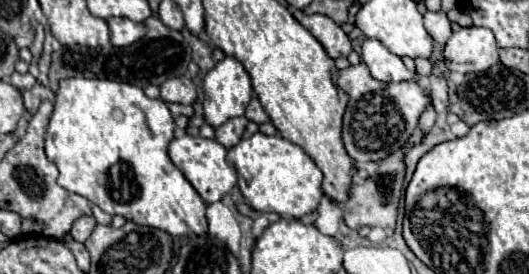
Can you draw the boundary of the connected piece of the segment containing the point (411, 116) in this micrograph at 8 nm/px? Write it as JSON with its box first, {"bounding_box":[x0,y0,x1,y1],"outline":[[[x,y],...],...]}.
{"bounding_box":[336,62,432,164],"outline":[[[362,62],[358,66],[348,66],[346,70],[340,70],[336,82],[350,96],[348,108],[344,112],[342,138],[348,154],[356,164],[370,160],[378,162],[400,150],[418,126],[420,114],[432,104],[432,96],[416,80],[382,84],[370,76],[366,64]]]}

